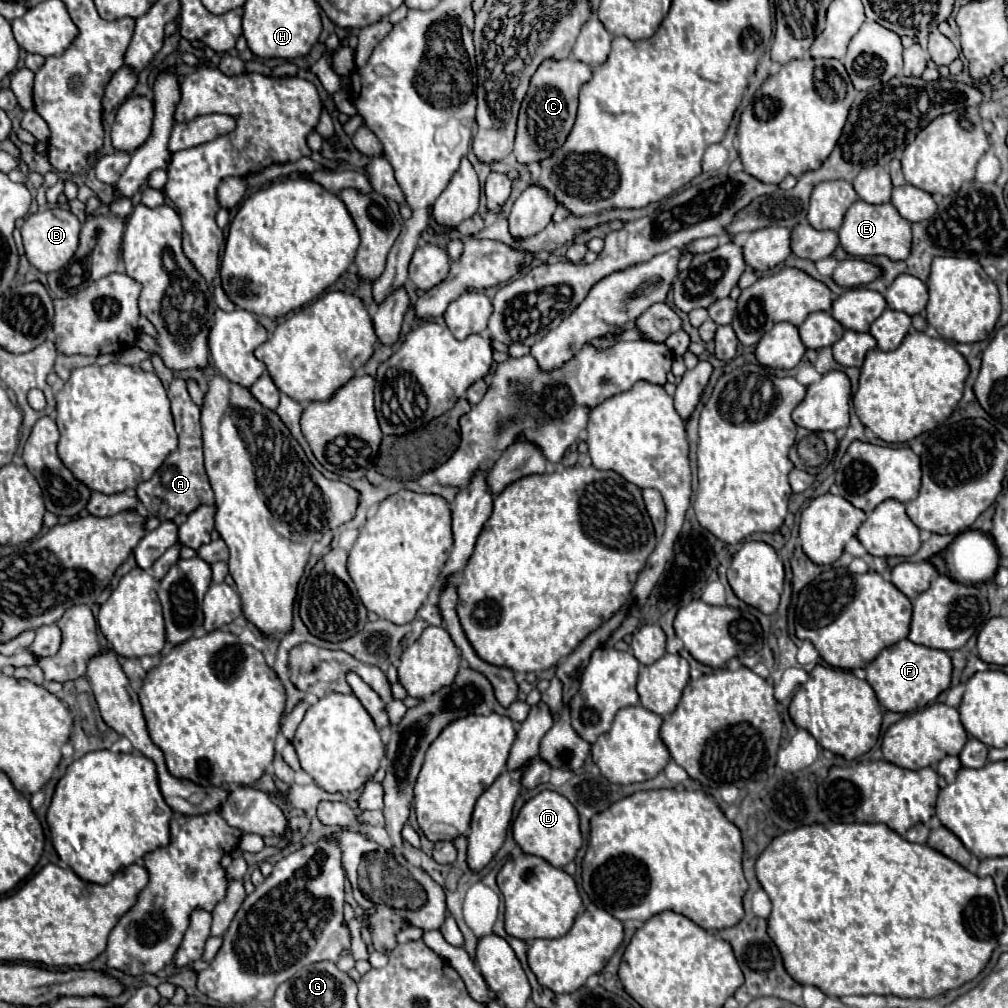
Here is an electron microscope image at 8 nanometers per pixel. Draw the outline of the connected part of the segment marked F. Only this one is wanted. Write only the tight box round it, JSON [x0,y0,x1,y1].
[866,640,952,712]

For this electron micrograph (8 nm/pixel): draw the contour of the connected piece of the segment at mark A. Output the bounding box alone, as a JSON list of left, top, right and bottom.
[136,380,214,520]

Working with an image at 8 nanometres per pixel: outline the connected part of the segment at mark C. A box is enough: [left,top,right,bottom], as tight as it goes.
[514,58,592,164]

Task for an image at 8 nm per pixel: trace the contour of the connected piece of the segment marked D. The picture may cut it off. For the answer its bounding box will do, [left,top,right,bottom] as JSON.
[512,790,582,866]

